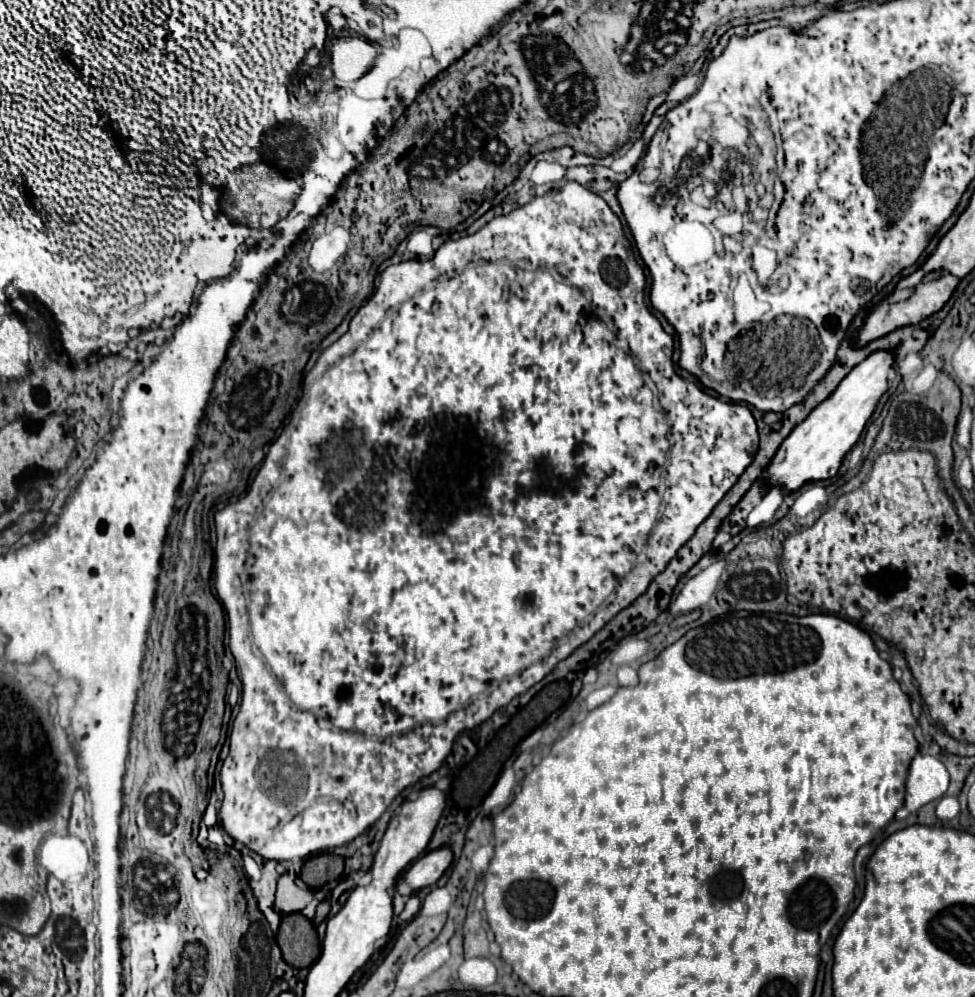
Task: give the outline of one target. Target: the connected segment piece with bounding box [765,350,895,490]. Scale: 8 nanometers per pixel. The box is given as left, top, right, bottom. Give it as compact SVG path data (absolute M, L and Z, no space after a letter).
M877 350L857 364L841 384L825 398L811 414L795 426L795 430L783 440L775 458L767 466L767 484L781 486L785 490L799 490L803 484L813 480L833 478L845 458L845 454L857 444L865 424L869 422L879 398L889 388L889 370L895 364L893 350Z

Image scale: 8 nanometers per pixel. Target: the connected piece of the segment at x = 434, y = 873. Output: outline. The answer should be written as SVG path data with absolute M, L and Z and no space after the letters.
M439 848L439 850L427 852L425 856L417 858L409 866L409 870L403 874L403 882L407 884L411 894L415 894L425 886L435 884L445 874L451 860L453 860L453 856L451 856L449 848Z

